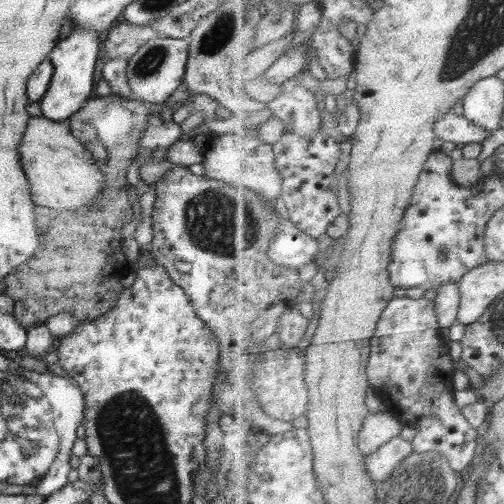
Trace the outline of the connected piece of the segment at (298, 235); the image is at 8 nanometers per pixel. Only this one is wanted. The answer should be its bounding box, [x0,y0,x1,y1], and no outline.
[269,217,320,270]

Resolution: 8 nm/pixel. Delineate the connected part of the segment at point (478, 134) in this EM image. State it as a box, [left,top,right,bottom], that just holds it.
[436,112,492,144]

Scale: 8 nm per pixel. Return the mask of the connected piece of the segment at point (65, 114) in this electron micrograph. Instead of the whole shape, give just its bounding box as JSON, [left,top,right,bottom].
[40,27,100,123]

